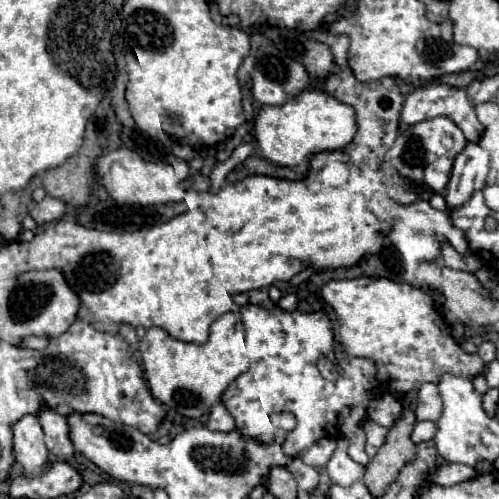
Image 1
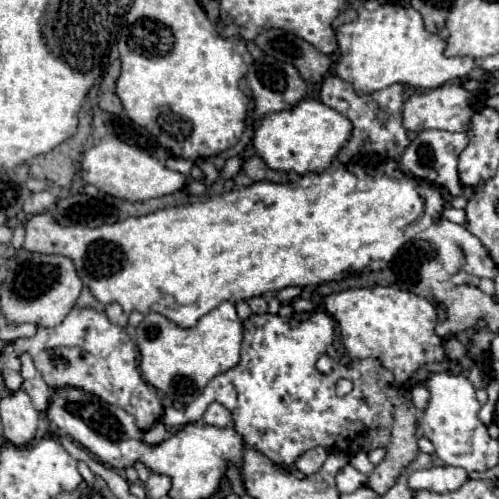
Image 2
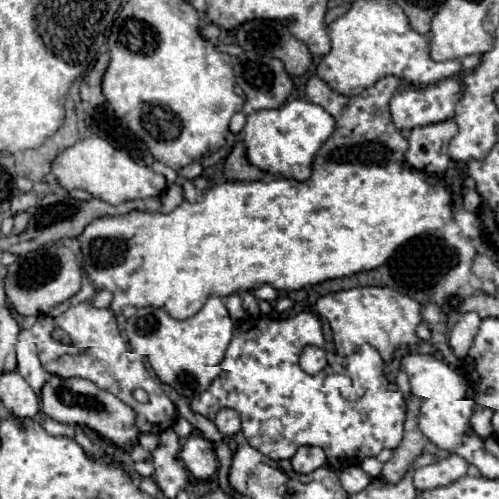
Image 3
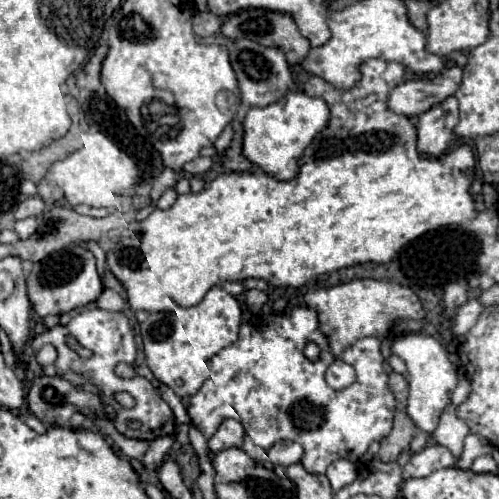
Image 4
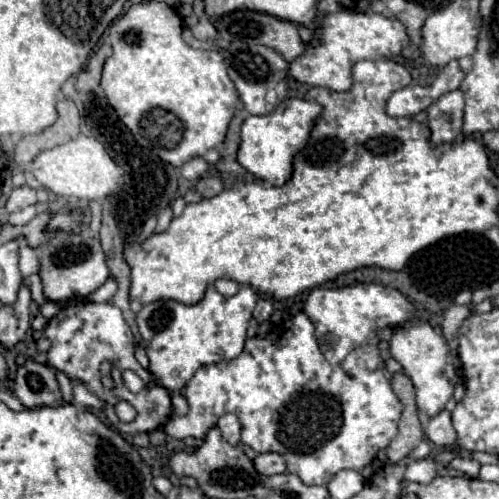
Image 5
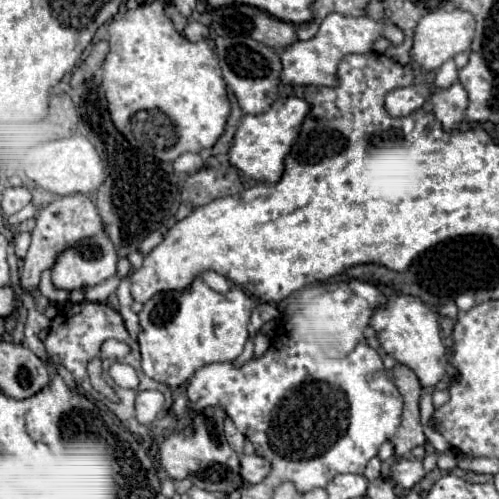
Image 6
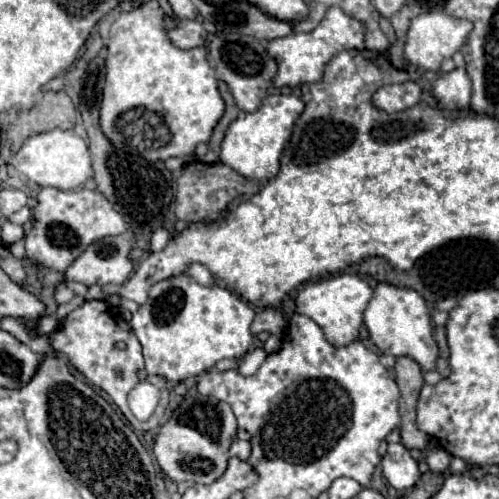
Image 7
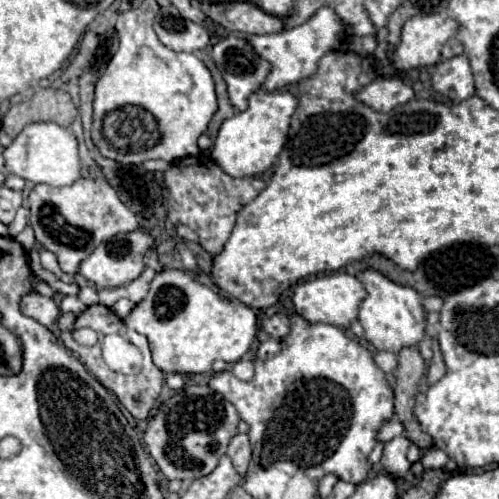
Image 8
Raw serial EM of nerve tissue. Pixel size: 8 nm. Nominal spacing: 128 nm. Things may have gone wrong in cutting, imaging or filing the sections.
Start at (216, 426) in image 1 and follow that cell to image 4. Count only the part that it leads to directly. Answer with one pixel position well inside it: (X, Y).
(231, 434)

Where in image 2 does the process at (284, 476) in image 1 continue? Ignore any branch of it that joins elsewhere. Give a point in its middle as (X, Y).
(316, 496)

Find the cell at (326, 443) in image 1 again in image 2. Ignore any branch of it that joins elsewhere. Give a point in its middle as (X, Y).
(310, 462)

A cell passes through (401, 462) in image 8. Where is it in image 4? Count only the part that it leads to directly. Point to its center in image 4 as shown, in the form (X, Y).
(422, 464)

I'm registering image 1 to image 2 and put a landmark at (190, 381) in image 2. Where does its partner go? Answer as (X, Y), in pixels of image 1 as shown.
(194, 390)

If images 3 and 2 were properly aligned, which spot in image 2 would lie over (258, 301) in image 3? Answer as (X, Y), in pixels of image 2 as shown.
(266, 302)

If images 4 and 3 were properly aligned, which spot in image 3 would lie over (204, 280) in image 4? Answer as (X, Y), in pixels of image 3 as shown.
(200, 286)

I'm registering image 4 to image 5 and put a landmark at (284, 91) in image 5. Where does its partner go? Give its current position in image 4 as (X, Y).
(280, 84)

